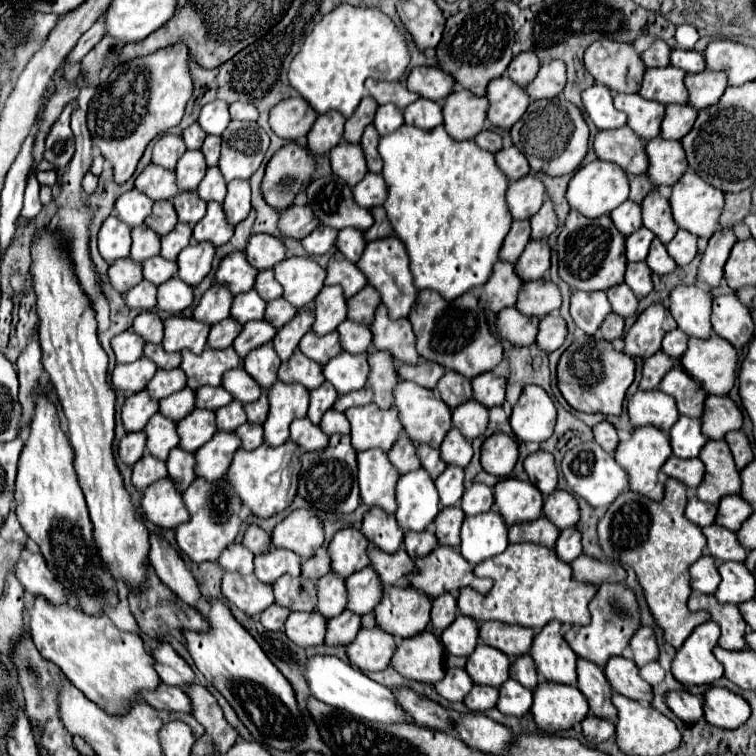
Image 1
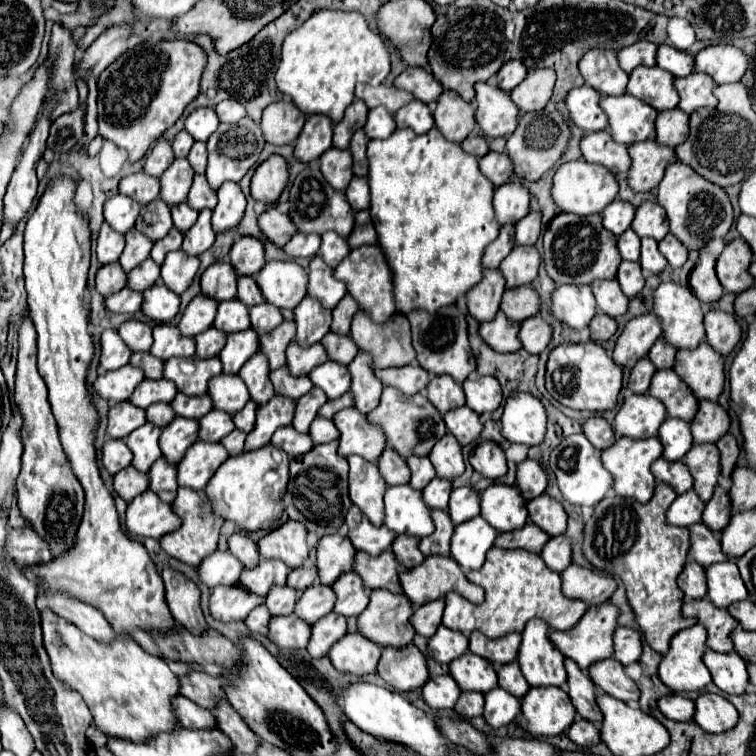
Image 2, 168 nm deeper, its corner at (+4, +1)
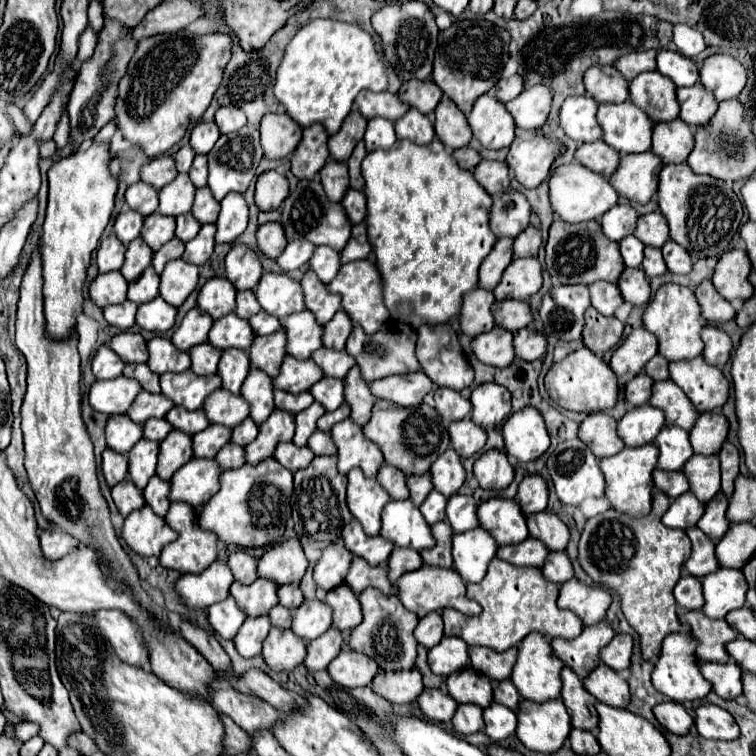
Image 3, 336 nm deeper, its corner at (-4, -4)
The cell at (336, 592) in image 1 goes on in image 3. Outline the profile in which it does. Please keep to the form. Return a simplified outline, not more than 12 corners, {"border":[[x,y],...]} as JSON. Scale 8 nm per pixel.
{"border":[[321,599],[293,611],[293,633],[305,641],[331,627],[331,607]]}

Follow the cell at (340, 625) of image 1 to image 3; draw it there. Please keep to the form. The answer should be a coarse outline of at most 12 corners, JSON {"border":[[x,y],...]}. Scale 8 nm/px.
{"border":[[327,629],[309,641],[305,667],[319,671],[343,645],[339,629]]}

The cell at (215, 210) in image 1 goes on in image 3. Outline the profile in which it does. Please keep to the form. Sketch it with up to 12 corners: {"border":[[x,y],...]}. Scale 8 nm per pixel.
{"border":[[215,225],[185,243],[183,259],[203,265],[215,247]]}

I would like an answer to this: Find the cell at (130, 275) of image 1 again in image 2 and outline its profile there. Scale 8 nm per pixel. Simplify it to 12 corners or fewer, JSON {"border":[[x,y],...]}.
{"border":[[119,264],[97,270],[95,288],[107,298],[127,284]]}

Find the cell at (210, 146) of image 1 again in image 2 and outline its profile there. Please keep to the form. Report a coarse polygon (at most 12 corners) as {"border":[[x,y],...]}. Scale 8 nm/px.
{"border":[[195,142],[189,156],[195,174],[205,174],[207,148]]}

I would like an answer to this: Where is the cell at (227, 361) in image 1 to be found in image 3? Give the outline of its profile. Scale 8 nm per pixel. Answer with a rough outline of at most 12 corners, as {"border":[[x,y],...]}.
{"border":[[163,373],[161,393],[185,409],[201,409],[219,389],[217,373]]}

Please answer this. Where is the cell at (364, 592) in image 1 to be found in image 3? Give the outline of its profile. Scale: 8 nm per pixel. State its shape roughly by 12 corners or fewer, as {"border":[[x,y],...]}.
{"border":[[351,587],[329,591],[333,625],[341,631],[357,627],[363,609]]}

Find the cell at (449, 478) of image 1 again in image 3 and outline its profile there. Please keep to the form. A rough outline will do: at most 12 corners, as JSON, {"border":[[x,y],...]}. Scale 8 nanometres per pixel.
{"border":[[437,489],[419,509],[429,525],[445,519],[447,501]]}

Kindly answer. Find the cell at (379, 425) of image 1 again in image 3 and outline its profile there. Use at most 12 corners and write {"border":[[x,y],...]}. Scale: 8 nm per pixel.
{"border":[[351,419],[331,429],[339,473],[361,467],[375,477],[385,463],[379,445]]}

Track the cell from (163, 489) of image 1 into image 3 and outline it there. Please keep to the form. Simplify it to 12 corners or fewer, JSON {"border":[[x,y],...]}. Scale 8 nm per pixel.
{"border":[[151,507],[125,519],[121,537],[143,557],[159,555],[177,533]]}

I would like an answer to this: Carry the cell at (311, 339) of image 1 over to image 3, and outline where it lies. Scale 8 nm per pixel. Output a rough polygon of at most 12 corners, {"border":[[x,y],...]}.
{"border":[[285,357],[273,379],[277,389],[299,393],[323,371],[311,359]]}

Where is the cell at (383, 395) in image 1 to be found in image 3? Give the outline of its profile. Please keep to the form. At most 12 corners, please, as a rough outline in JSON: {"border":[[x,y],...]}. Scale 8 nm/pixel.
{"border":[[357,365],[345,377],[351,419],[363,427],[377,399]]}

